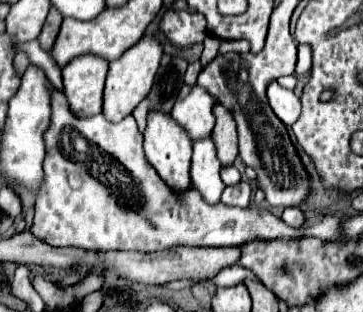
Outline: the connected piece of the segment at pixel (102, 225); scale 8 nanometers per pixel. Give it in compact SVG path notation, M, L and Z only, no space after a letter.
M53 90L51 96L51 126L45 132L45 146L47 156L43 162L43 184L37 196L35 204L35 218L29 228L39 240L43 240L49 246L61 248L61 246L75 246L89 252L111 252L111 250L139 250L139 252L155 252L155 250L167 250L173 246L241 246L253 240L299 240L305 236L321 238L321 240L341 240L341 218L339 216L323 216L313 226L301 226L291 228L283 224L281 218L273 216L269 210L259 206L247 206L247 208L235 208L225 204L207 204L203 196L191 188L185 192L185 198L177 198L167 184L159 178L159 174L153 170L153 166L147 162L143 152L143 134L137 128L137 122L133 116L127 116L125 120L113 124L103 114L91 116L91 118L79 118L71 112L67 98Z

